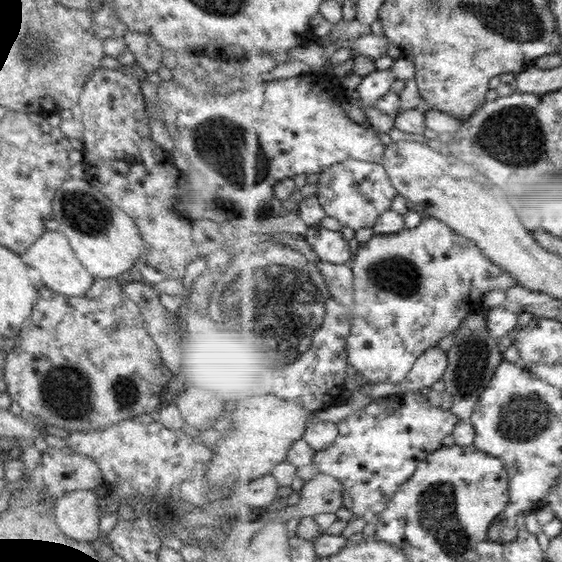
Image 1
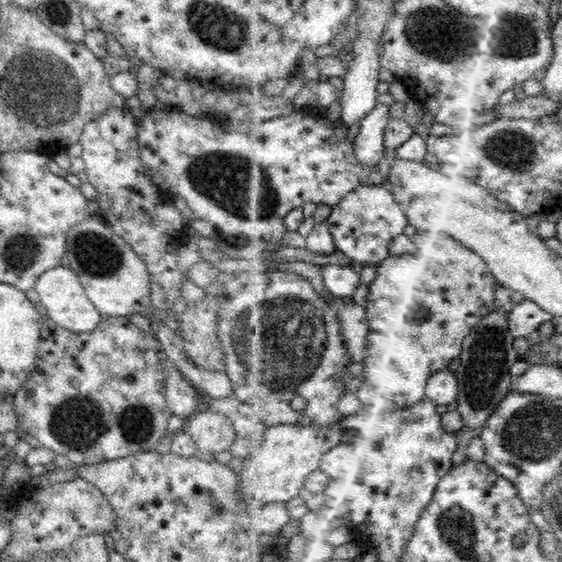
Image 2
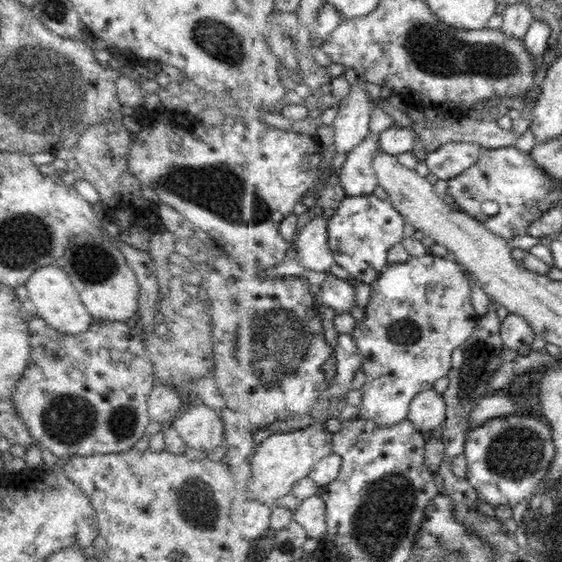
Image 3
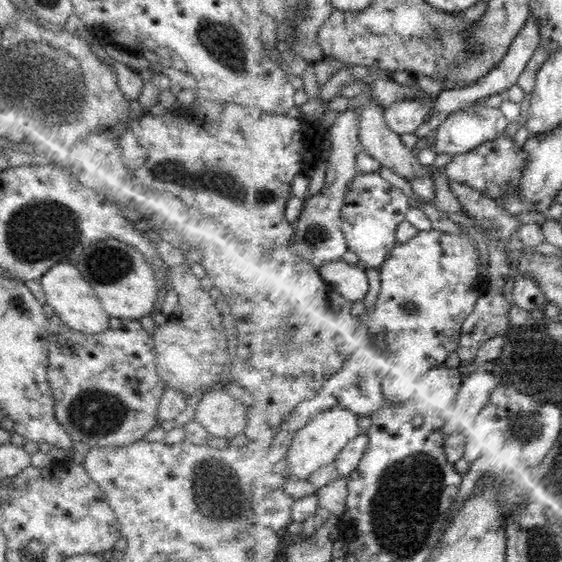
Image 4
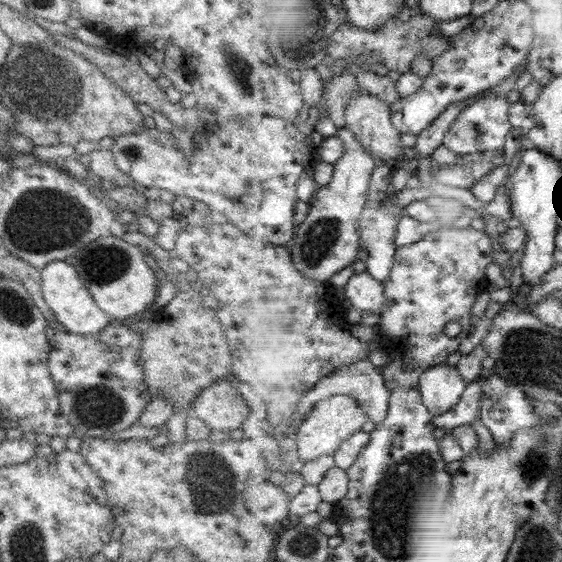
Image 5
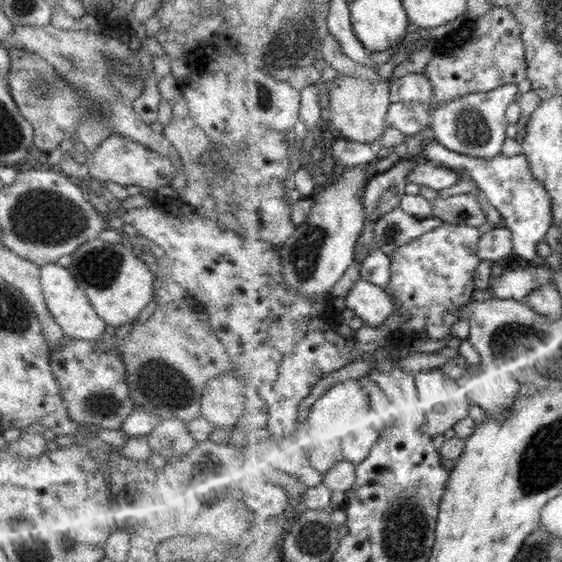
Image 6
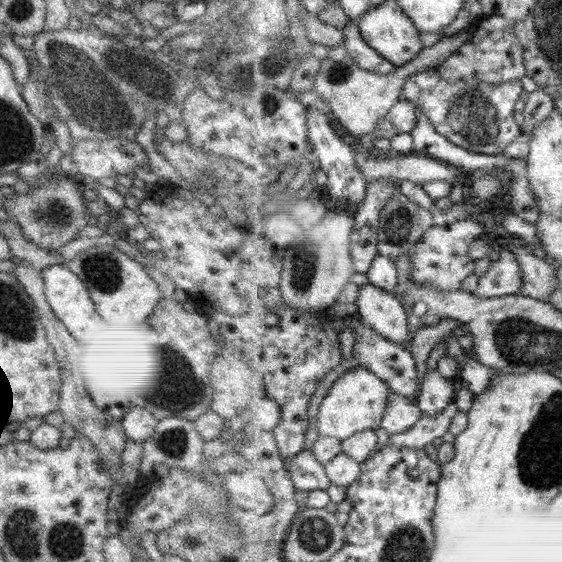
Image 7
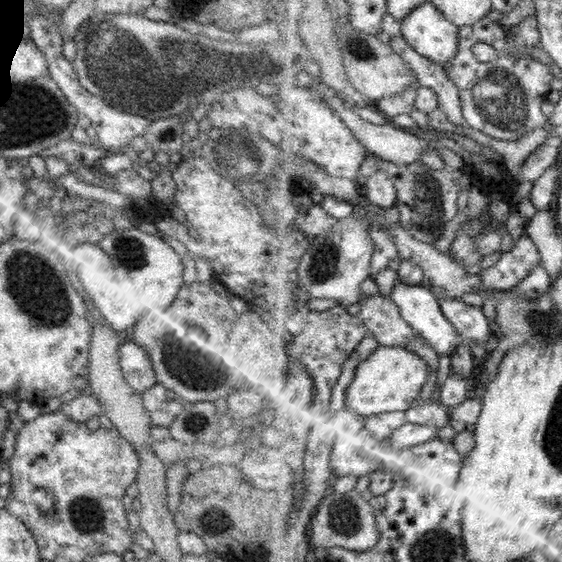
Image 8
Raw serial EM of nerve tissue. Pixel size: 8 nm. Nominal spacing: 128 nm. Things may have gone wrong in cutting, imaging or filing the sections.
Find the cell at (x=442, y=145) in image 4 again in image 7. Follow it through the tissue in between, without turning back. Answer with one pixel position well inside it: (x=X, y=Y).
(x=477, y=116)

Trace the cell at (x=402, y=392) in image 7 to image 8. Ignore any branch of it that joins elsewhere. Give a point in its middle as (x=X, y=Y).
(x=383, y=318)

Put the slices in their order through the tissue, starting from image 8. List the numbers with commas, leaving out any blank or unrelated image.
8, 7, 6, 5, 4, 3, 2, 1

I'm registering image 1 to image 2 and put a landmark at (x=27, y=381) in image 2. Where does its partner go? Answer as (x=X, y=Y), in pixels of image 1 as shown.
(x=17, y=345)

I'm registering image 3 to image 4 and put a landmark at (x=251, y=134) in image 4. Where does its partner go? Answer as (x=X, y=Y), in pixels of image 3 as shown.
(x=249, y=148)

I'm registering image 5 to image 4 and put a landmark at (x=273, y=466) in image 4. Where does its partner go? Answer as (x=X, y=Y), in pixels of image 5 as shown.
(x=269, y=463)

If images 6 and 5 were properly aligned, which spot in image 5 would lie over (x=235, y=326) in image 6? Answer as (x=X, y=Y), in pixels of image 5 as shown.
(x=239, y=324)

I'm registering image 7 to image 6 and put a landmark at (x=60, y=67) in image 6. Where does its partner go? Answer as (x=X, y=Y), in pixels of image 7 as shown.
(x=64, y=65)

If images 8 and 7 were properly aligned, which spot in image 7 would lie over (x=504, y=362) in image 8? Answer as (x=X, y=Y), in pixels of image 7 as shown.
(x=482, y=373)

